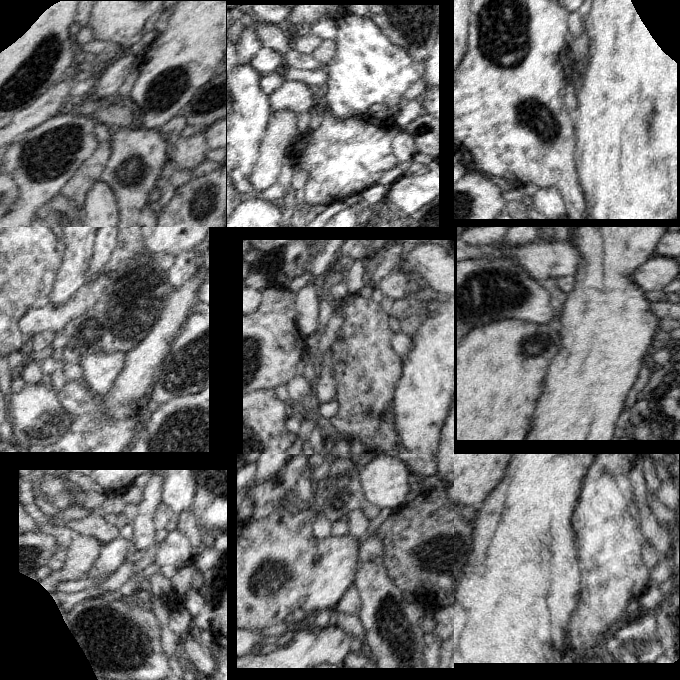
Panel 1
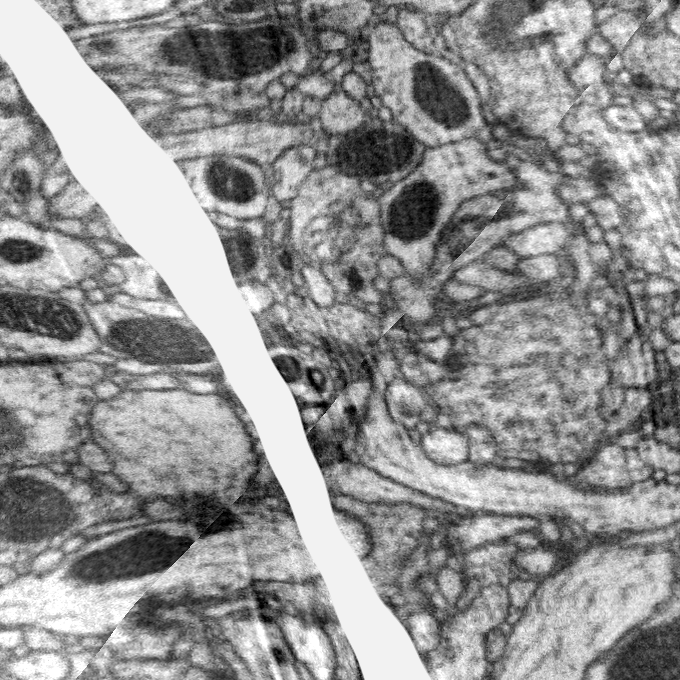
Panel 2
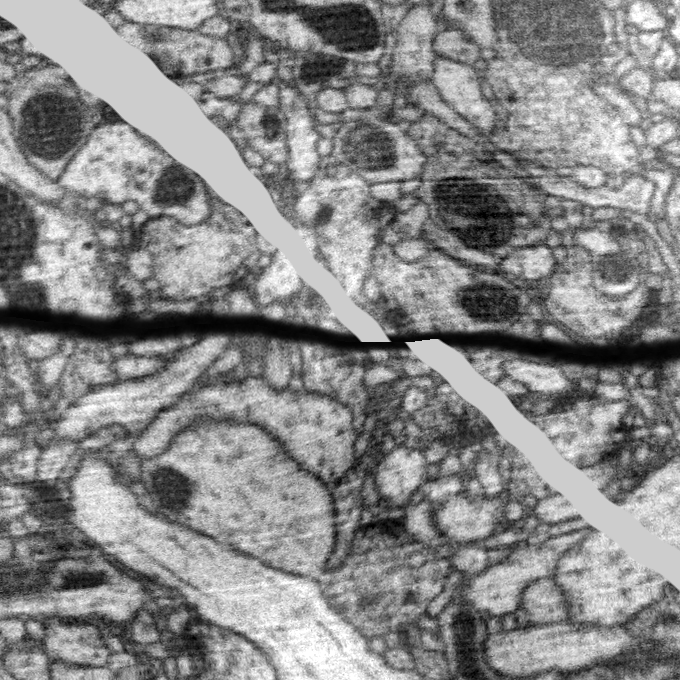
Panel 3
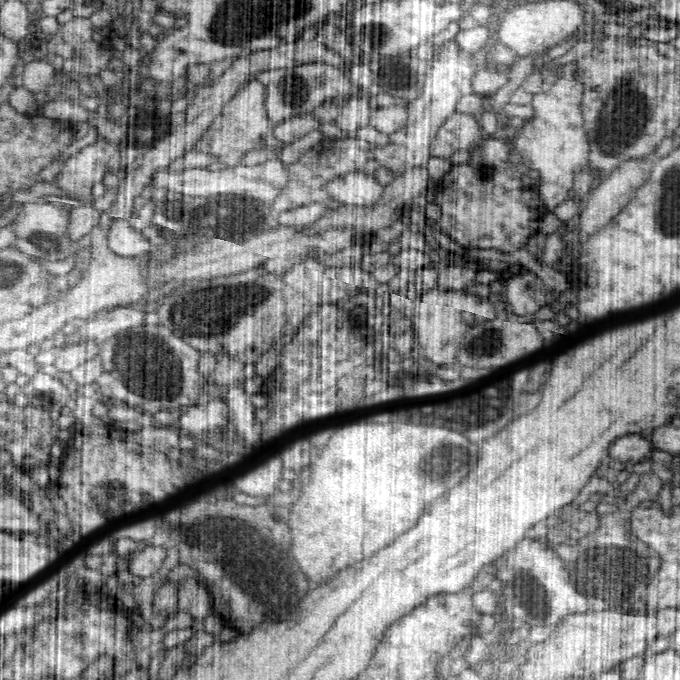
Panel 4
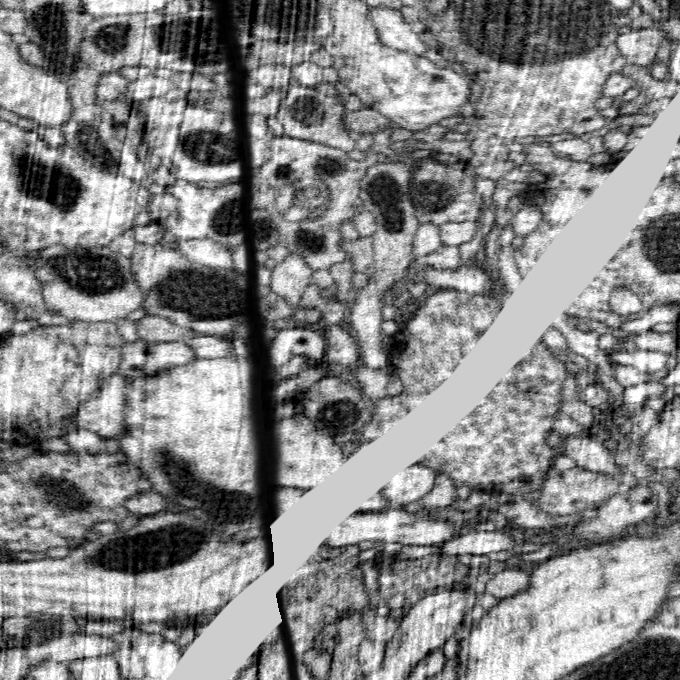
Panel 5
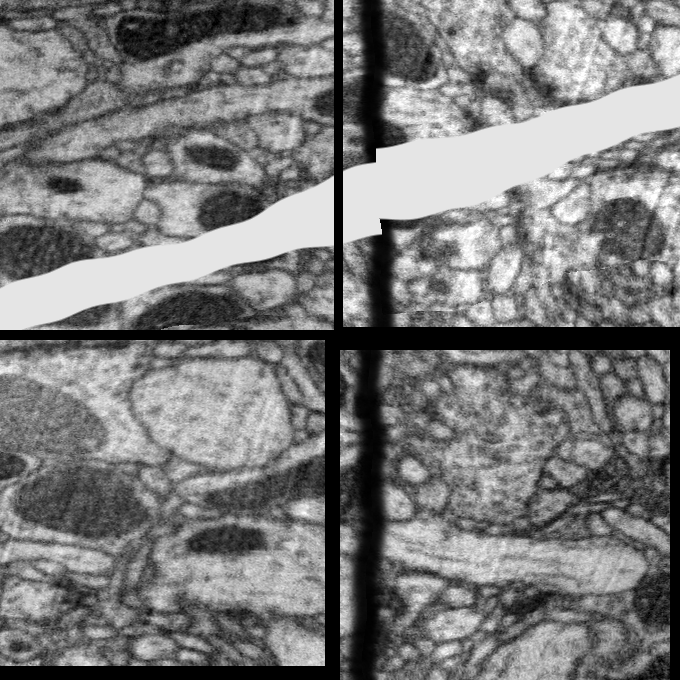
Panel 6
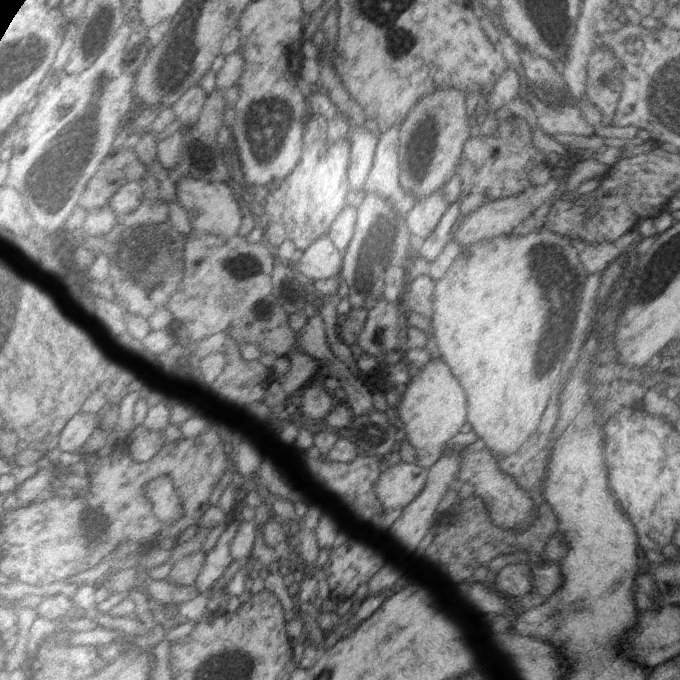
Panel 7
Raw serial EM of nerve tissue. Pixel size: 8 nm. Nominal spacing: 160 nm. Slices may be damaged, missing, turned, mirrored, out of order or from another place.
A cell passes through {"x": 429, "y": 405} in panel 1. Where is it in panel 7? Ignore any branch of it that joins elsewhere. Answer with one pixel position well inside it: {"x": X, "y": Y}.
{"x": 433, "y": 411}

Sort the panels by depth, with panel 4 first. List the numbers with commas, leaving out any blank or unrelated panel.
4, 1, 3, 7, 5, 2, 6

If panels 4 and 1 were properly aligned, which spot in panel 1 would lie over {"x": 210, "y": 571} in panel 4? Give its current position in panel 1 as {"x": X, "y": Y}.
{"x": 406, "y": 583}

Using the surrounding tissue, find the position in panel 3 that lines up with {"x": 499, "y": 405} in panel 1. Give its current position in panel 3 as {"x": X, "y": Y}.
{"x": 252, "y": 514}

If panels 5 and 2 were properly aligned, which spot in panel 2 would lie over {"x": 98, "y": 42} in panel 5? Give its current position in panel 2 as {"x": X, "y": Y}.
{"x": 101, "y": 48}

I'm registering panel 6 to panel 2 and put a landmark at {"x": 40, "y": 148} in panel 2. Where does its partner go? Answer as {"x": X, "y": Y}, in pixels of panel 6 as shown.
{"x": 76, "y": 82}

